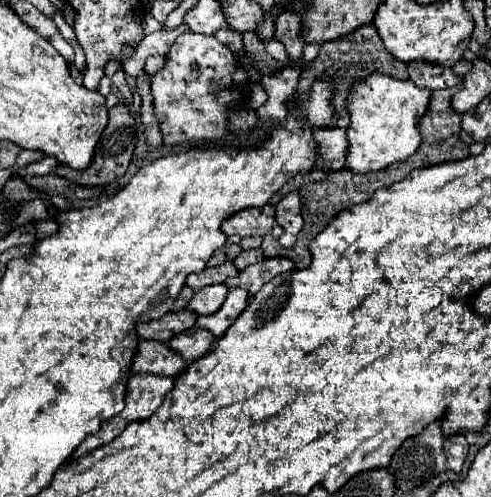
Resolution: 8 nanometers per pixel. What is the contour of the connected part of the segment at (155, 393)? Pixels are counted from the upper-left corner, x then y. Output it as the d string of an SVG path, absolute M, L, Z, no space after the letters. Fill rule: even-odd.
M130 375L128 379L128 387L126 387L126 407L122 409L122 413L118 413L116 417L112 417L110 421L106 421L98 433L92 433L86 437L86 441L82 441L78 445L78 449L74 451L74 455L70 457L70 461L78 461L80 457L84 457L86 453L90 453L92 449L100 447L100 445L106 445L110 441L114 441L128 423L132 421L142 421L142 419L148 419L150 415L154 415L158 411L158 407L162 405L164 401L164 395L174 387L174 379L172 377L160 377L160 375Z

